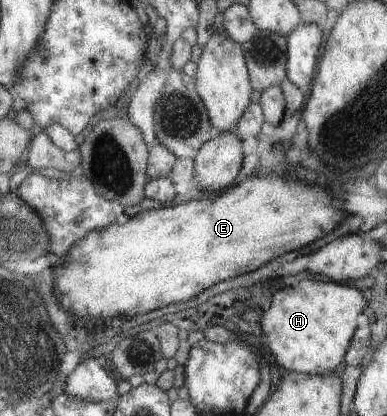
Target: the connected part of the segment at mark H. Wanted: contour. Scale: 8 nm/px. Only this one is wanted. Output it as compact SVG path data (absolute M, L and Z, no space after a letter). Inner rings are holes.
M305 279L290 287L279 289L279 293L273 295L271 305L267 313L261 319L261 332L265 335L271 355L277 364L287 371L303 373L303 375L331 374L336 367L344 361L349 343L358 329L357 318L365 311L365 295L344 282L329 283Z

